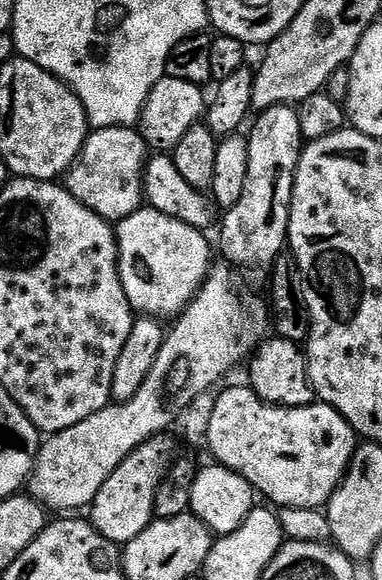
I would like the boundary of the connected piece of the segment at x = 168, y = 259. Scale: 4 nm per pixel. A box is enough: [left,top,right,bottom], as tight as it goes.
[117,208,212,320]

